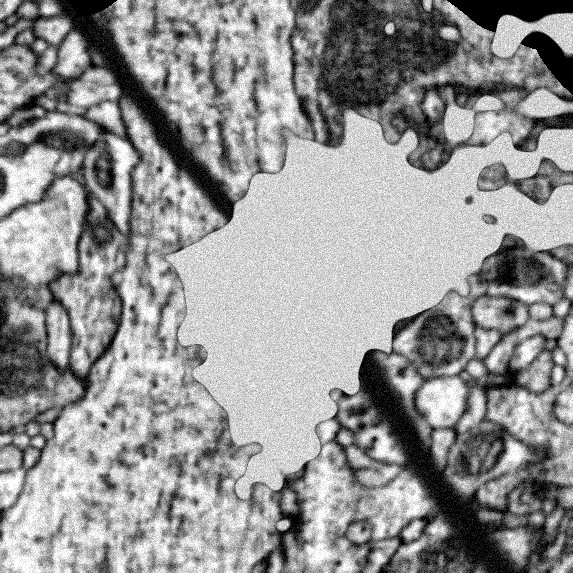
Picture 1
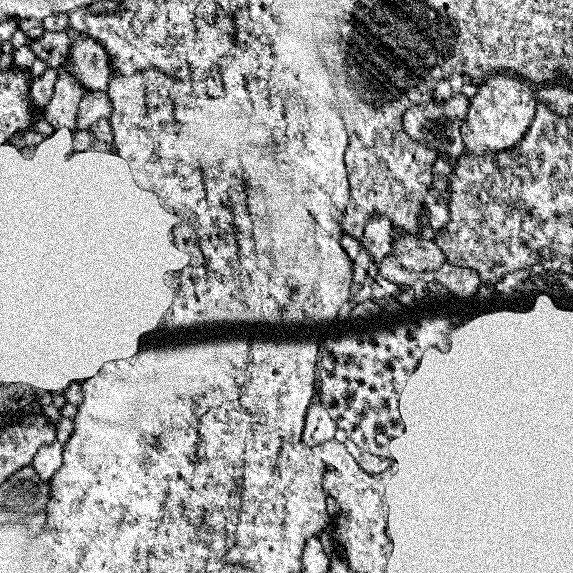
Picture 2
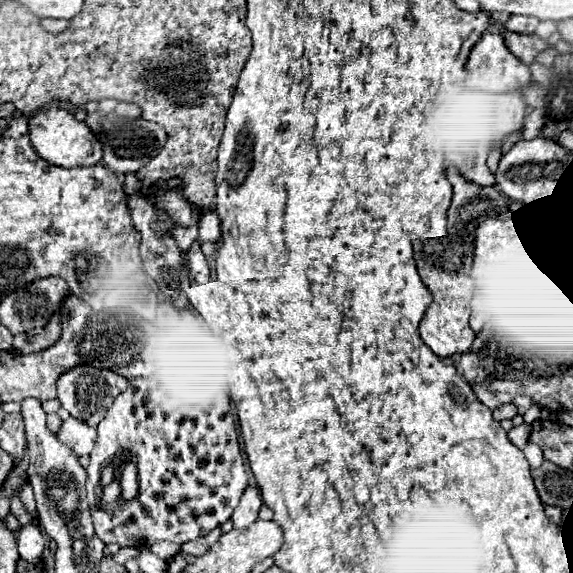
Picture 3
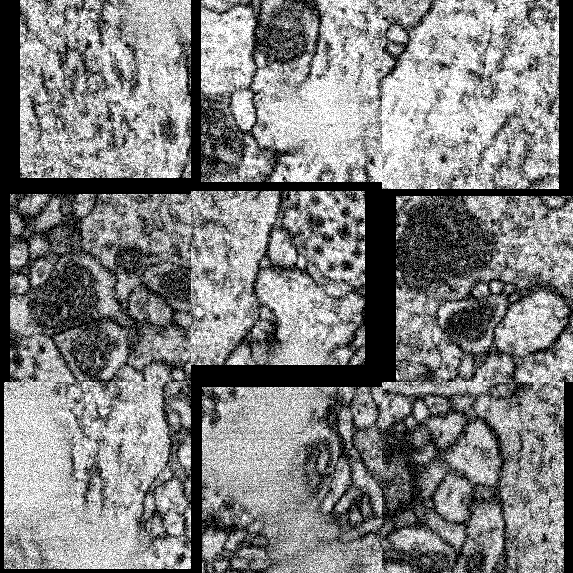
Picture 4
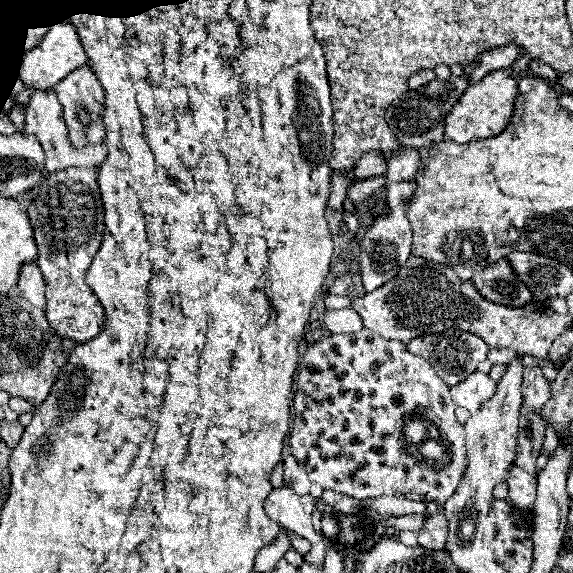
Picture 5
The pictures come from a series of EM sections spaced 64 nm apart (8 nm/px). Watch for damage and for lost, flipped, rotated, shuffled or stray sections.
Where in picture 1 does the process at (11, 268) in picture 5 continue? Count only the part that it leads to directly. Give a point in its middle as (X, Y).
(46, 235)

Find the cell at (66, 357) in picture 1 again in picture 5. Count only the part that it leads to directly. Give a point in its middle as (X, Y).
(32, 287)

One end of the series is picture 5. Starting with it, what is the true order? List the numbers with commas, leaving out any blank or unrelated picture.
5, 3, 4, 2, 1

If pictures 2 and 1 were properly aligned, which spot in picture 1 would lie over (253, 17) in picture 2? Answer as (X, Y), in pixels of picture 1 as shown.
(233, 39)

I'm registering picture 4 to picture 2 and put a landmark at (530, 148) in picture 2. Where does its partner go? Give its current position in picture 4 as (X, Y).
(560, 356)

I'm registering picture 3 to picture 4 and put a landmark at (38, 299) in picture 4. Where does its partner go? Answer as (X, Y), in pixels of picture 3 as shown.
(140, 334)

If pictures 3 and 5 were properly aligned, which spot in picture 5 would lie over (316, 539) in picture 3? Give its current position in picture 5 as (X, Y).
(236, 517)

